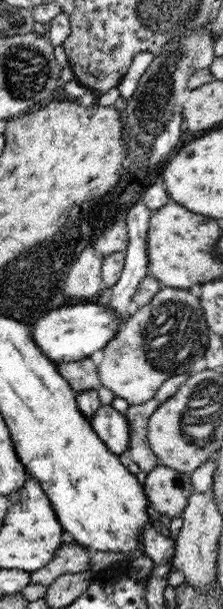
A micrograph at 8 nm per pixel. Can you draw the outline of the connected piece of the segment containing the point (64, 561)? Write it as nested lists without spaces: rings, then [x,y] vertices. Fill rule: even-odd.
[[[64,543],[48,566],[41,570],[31,572],[32,583],[38,583],[48,587],[56,578],[64,574],[76,574],[90,570],[92,551],[84,545],[76,543]]]

